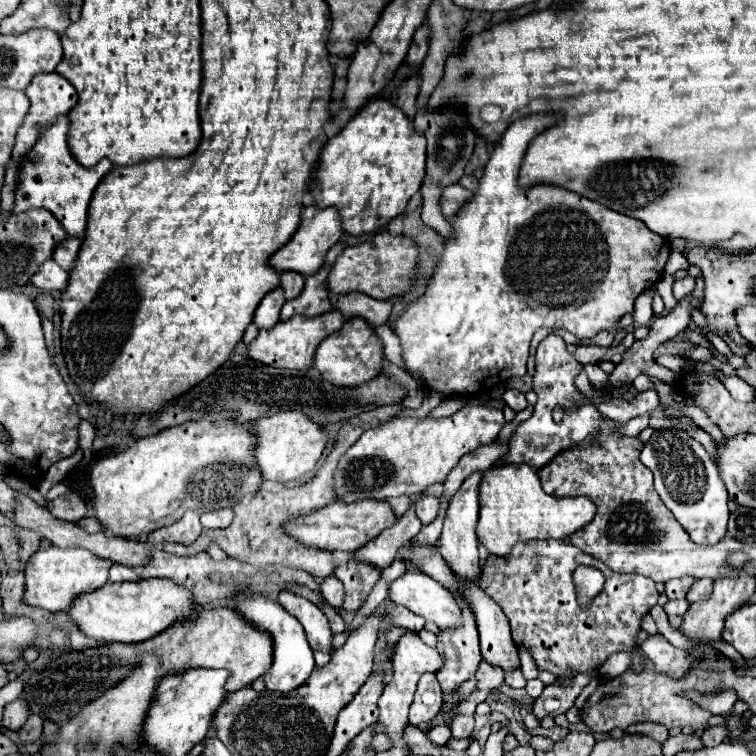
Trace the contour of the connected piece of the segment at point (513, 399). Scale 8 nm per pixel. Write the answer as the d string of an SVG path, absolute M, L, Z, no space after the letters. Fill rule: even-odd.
M506 390L504 396L502 396L502 400L504 400L514 412L520 412L520 410L524 410L524 408L528 406L528 402L526 402L526 398L524 398L524 394L522 394L520 390Z

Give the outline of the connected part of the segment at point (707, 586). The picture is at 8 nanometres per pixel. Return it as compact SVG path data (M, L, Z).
M700 578L700 580L694 580L690 592L686 594L686 600L688 602L700 602L700 600L708 600L710 594L712 594L712 580L710 578Z

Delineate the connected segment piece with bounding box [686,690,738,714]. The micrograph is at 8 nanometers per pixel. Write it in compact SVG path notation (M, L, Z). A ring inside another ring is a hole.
M726 690L726 692L716 694L716 696L702 696L698 692L686 692L686 696L690 696L696 704L710 710L712 714L730 714L734 702L738 700L732 690Z

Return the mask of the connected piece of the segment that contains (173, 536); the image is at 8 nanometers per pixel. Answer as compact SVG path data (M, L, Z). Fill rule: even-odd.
M190 510L186 512L178 522L174 522L172 526L166 528L158 528L152 534L148 534L148 540L152 544L158 544L162 540L170 540L170 542L182 542L182 544L190 544L194 542L202 532L200 526L200 514Z

